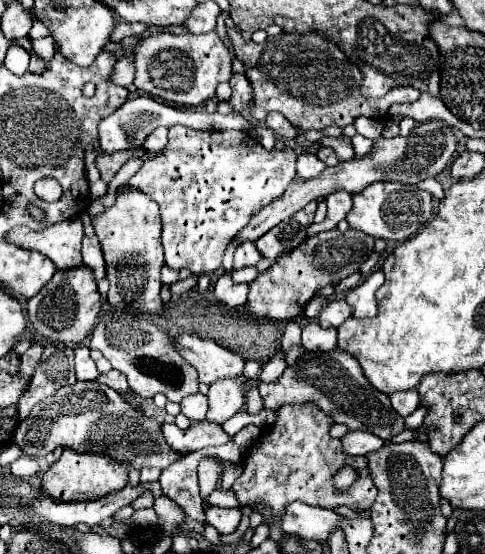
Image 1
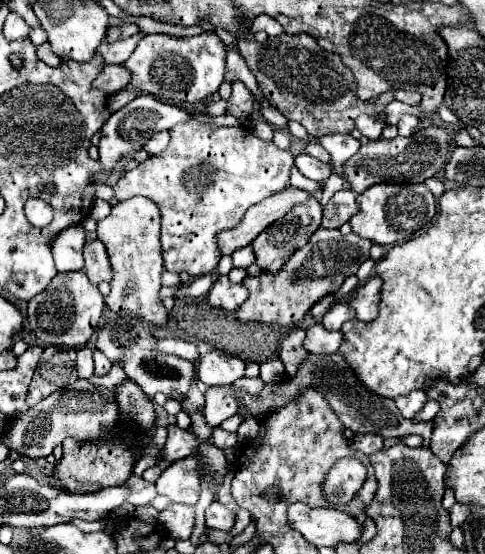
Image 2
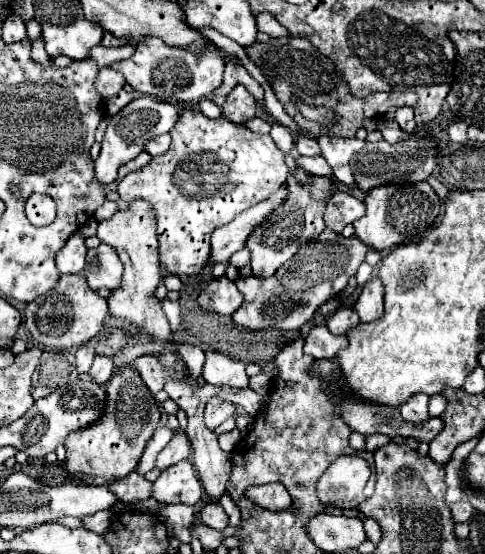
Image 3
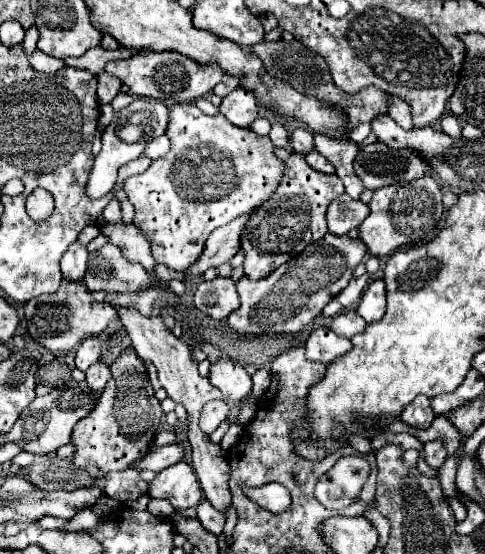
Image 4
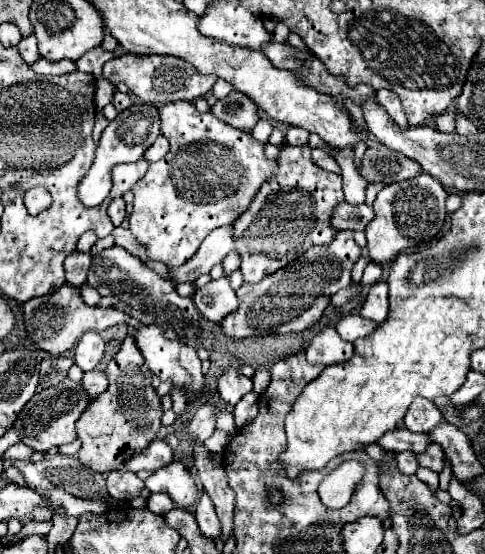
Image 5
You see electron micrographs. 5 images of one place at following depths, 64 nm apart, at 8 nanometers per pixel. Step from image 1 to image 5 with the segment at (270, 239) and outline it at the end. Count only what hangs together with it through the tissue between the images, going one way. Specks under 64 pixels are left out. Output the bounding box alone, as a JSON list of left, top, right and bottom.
[234,146,344,282]

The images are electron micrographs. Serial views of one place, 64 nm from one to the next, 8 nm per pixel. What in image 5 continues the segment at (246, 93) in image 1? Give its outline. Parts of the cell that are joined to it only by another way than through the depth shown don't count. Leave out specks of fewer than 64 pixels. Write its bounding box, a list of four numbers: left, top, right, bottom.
[212,92,260,132]

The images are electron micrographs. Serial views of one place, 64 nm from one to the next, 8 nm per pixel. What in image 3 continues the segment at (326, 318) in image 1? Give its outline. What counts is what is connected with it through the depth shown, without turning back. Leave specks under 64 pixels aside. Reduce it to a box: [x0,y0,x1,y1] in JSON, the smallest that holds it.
[326,308,360,334]

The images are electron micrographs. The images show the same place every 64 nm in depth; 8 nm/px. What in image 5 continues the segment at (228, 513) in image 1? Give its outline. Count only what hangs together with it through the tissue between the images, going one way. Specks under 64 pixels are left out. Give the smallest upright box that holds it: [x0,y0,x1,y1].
[194,490,220,538]

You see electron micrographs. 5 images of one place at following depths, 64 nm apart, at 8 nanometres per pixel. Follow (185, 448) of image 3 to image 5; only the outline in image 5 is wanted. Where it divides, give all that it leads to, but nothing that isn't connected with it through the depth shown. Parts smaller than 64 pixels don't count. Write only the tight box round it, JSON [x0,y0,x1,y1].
[122,440,174,472]

